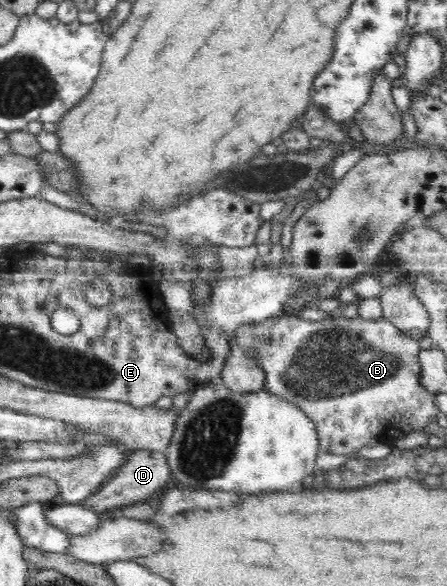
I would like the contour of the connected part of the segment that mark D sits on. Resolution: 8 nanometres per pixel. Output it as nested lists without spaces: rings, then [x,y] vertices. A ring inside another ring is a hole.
[[[135,450],[131,451],[127,462],[101,486],[99,492],[81,500],[81,507],[96,513],[111,511],[139,501],[149,500],[164,490],[164,485],[172,479],[171,469],[163,451]]]

